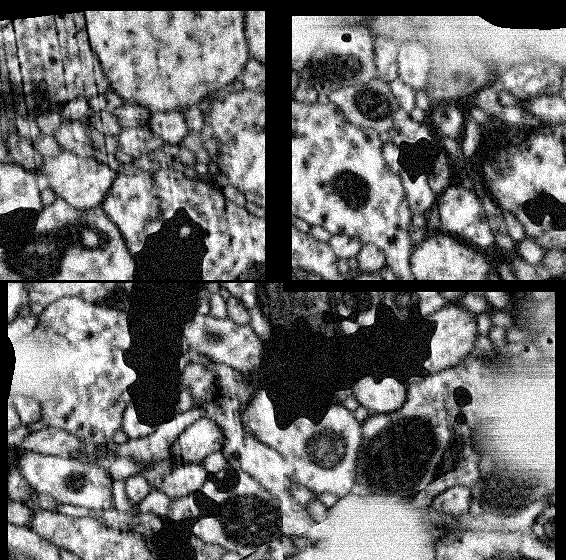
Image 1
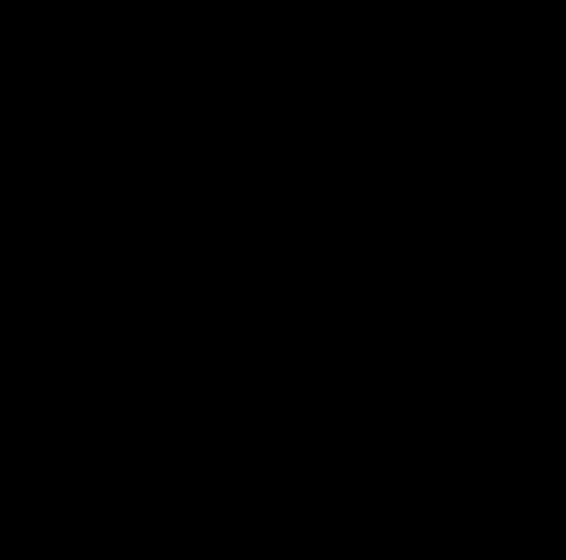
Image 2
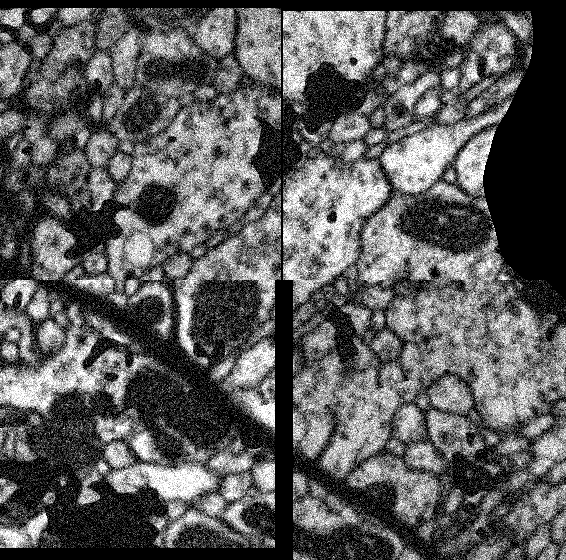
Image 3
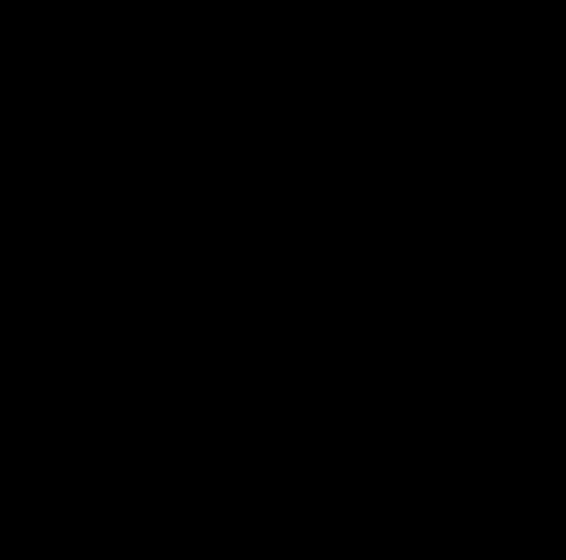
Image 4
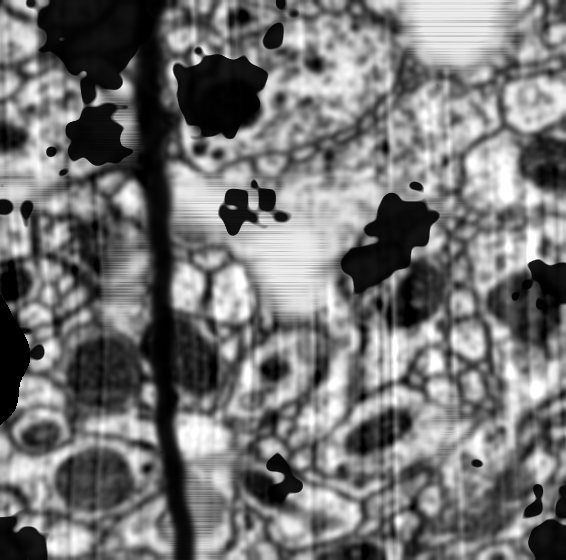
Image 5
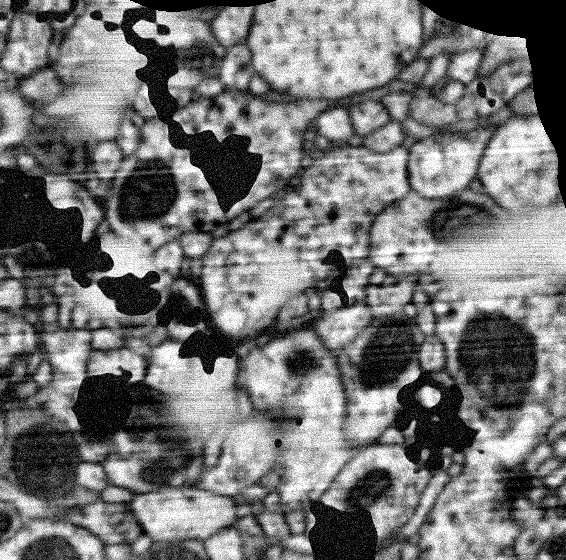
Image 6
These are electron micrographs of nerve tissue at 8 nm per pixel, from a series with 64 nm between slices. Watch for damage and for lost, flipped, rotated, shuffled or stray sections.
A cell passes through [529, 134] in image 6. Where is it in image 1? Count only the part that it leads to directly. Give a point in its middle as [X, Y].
[7, 194]

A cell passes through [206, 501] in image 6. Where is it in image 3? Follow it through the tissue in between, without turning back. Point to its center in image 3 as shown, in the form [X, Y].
[188, 483]

